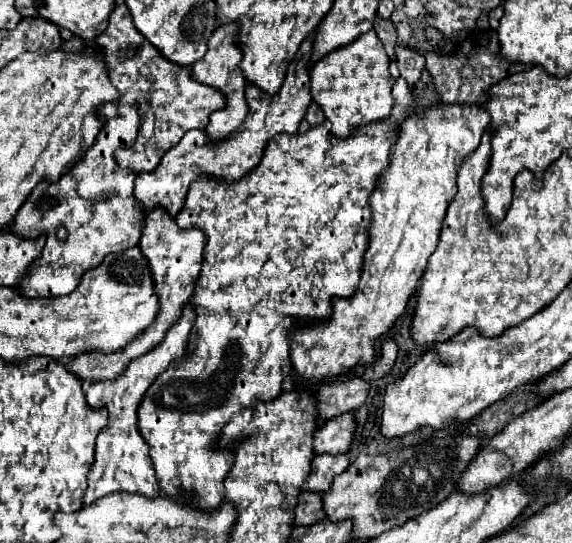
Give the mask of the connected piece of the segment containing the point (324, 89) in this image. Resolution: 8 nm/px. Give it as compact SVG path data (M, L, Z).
M370 30L356 38L352 44L330 52L310 72L312 100L322 108L326 120L332 123L332 134L346 138L353 128L360 128L370 122L386 120L392 112L394 78L388 72L388 56L376 32Z

